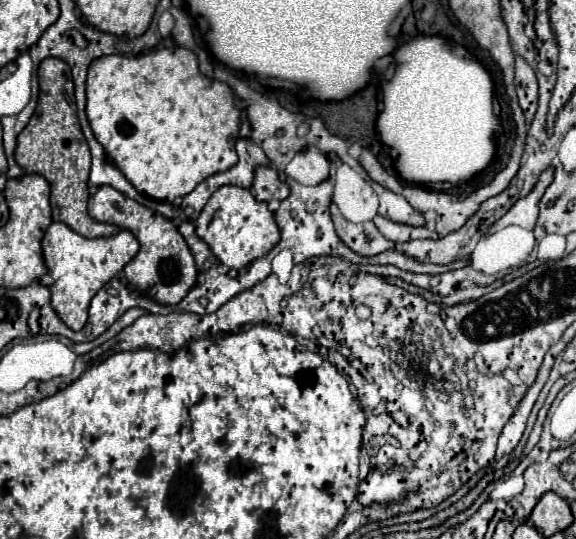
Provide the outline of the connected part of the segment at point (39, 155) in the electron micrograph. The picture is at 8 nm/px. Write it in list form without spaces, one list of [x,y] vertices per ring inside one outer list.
[[[46,58],[38,66],[40,80],[40,98],[34,116],[28,126],[18,136],[16,146],[16,162],[28,174],[40,174],[50,182],[52,196],[52,216],[54,222],[64,222],[76,234],[86,238],[98,236],[114,236],[120,232],[118,226],[96,222],[88,216],[88,174],[90,174],[90,148],[80,130],[80,122],[76,116],[76,98],[74,98],[74,82],[70,66],[60,58]]]

